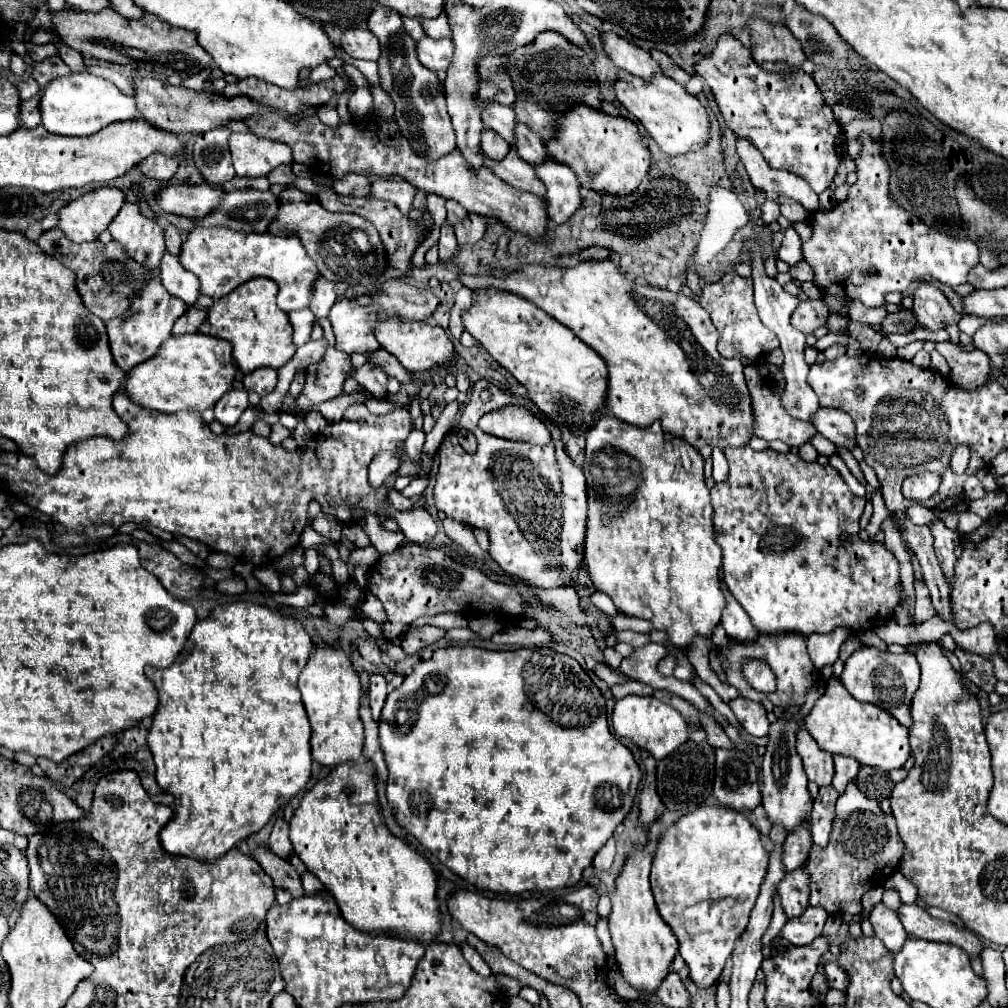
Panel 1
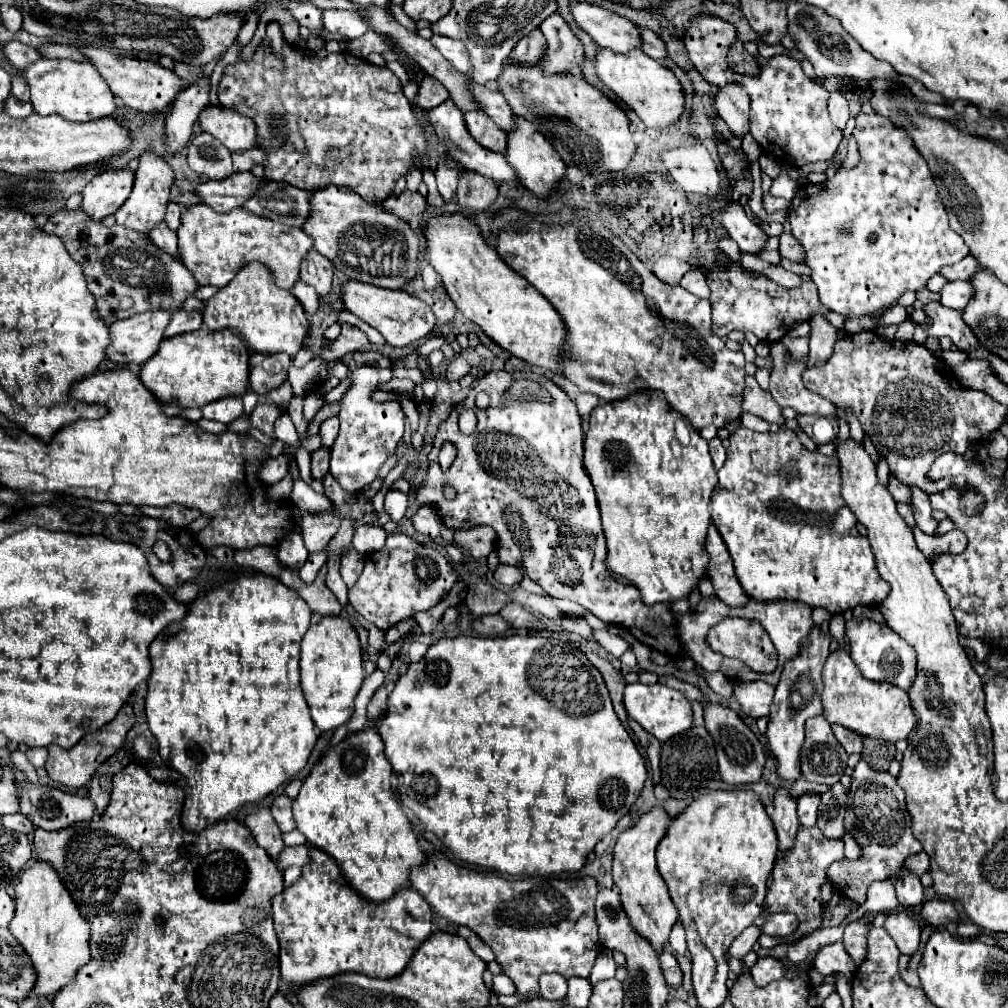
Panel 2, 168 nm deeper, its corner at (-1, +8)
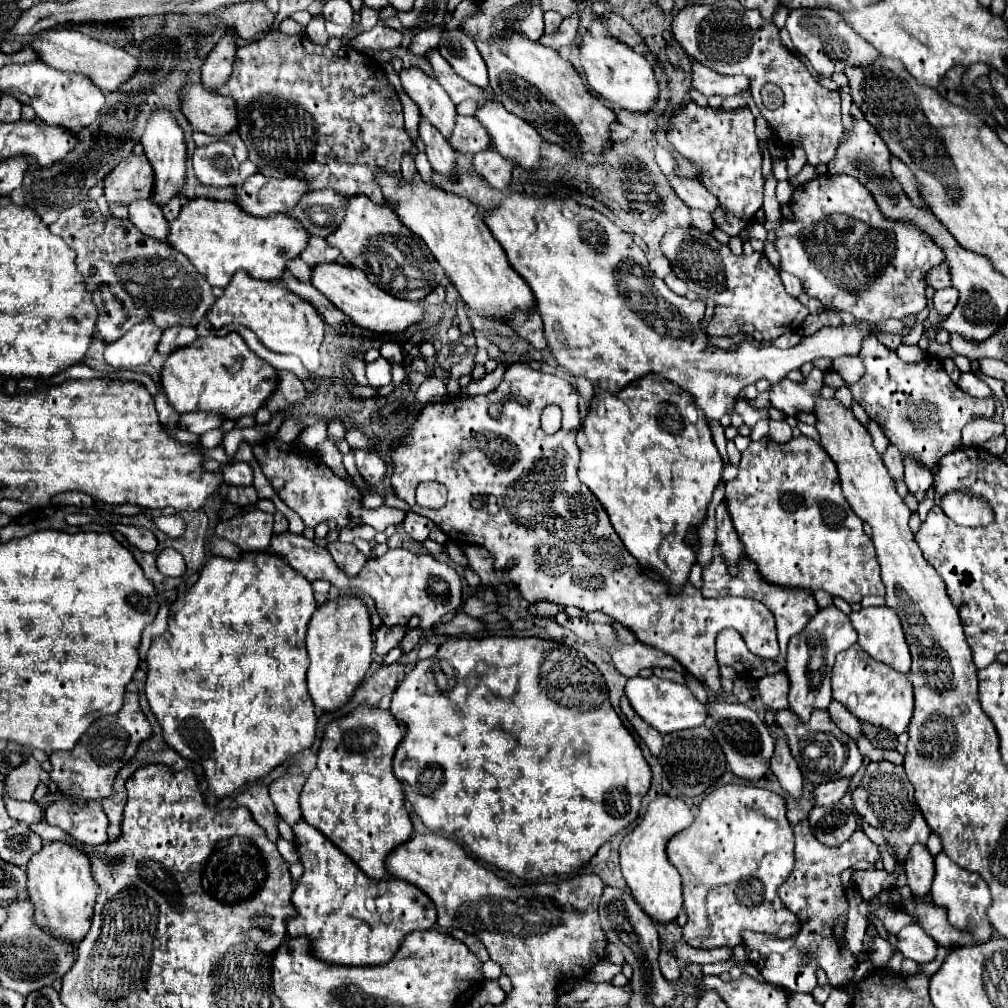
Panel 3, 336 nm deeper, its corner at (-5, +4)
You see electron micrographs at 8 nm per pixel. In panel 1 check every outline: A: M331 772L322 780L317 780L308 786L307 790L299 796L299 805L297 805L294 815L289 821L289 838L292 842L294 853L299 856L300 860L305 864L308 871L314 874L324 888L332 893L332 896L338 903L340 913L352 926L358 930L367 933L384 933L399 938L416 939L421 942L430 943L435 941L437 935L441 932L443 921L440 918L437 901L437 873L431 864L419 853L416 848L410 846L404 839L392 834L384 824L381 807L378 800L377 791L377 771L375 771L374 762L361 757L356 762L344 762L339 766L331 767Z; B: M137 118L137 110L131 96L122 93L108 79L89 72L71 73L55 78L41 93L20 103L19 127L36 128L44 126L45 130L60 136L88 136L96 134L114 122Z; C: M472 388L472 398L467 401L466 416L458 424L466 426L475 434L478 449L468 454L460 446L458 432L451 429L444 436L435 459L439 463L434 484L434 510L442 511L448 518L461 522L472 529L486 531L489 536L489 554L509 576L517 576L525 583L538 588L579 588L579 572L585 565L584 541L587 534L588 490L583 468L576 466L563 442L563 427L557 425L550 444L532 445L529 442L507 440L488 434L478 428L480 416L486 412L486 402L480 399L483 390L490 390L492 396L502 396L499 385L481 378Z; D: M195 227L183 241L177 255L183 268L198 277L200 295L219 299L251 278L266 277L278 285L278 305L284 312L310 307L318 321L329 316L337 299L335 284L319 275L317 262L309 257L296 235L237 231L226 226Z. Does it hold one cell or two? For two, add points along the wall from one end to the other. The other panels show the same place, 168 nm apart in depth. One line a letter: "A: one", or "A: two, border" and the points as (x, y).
A: one
B: two, border (40, 94), (38, 111), (41, 124)
C: one
D: two, border (318, 274), (312, 283), (309, 306)

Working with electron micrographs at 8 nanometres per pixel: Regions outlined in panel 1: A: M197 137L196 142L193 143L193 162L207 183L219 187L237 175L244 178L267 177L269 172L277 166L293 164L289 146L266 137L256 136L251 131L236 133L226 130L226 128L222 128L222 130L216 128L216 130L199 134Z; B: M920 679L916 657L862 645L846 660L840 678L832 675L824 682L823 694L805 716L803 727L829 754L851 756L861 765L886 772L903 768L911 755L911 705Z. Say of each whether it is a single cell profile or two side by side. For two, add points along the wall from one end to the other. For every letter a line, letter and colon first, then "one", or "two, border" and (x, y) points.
A: two, border (231, 132), (227, 137), (227, 144), (232, 168), (236, 175)
B: two, border (840, 678), (841, 683), (849, 693), (857, 699), (879, 705), (908, 729)

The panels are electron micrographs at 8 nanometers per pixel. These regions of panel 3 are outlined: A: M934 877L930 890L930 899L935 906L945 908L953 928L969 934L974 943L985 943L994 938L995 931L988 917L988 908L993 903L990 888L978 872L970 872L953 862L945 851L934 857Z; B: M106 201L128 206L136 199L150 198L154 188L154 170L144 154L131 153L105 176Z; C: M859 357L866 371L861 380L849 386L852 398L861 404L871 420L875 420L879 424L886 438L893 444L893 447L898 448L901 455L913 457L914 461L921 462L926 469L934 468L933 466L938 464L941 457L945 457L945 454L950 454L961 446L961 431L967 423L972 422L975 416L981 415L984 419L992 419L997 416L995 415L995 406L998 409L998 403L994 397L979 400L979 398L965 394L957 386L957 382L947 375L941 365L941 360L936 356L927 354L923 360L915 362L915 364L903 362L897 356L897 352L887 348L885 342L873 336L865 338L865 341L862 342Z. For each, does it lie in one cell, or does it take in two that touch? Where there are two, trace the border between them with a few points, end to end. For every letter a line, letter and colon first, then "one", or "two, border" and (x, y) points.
A: one
B: one
C: one

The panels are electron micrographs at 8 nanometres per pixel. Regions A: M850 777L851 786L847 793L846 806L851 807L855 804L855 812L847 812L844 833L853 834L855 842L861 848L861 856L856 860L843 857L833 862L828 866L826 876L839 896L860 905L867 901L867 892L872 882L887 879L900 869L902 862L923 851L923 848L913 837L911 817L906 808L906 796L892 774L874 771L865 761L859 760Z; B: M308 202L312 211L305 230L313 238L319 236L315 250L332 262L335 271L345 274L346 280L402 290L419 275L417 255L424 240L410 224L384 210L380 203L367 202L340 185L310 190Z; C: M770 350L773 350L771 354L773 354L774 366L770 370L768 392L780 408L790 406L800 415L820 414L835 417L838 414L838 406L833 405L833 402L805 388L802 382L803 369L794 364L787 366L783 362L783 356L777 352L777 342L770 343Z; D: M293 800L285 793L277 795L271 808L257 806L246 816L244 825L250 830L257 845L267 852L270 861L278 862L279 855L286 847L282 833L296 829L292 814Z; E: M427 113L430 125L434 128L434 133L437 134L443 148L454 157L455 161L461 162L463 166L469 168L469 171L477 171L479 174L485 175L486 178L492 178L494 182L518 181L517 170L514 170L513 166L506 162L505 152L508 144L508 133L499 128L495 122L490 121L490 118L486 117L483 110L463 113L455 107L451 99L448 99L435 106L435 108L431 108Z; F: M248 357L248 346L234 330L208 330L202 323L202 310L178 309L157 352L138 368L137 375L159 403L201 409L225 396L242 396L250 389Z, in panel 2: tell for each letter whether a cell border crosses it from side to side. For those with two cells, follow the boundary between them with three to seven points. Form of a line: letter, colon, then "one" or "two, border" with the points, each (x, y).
A: one
B: one
C: one
D: two, border (270, 808), (270, 814), (276, 826), (282, 832)
E: two, border (464, 113), (464, 123), (468, 133), (487, 149), (493, 152), (504, 153)
F: two, border (202, 327), (183, 332), (164, 338)

